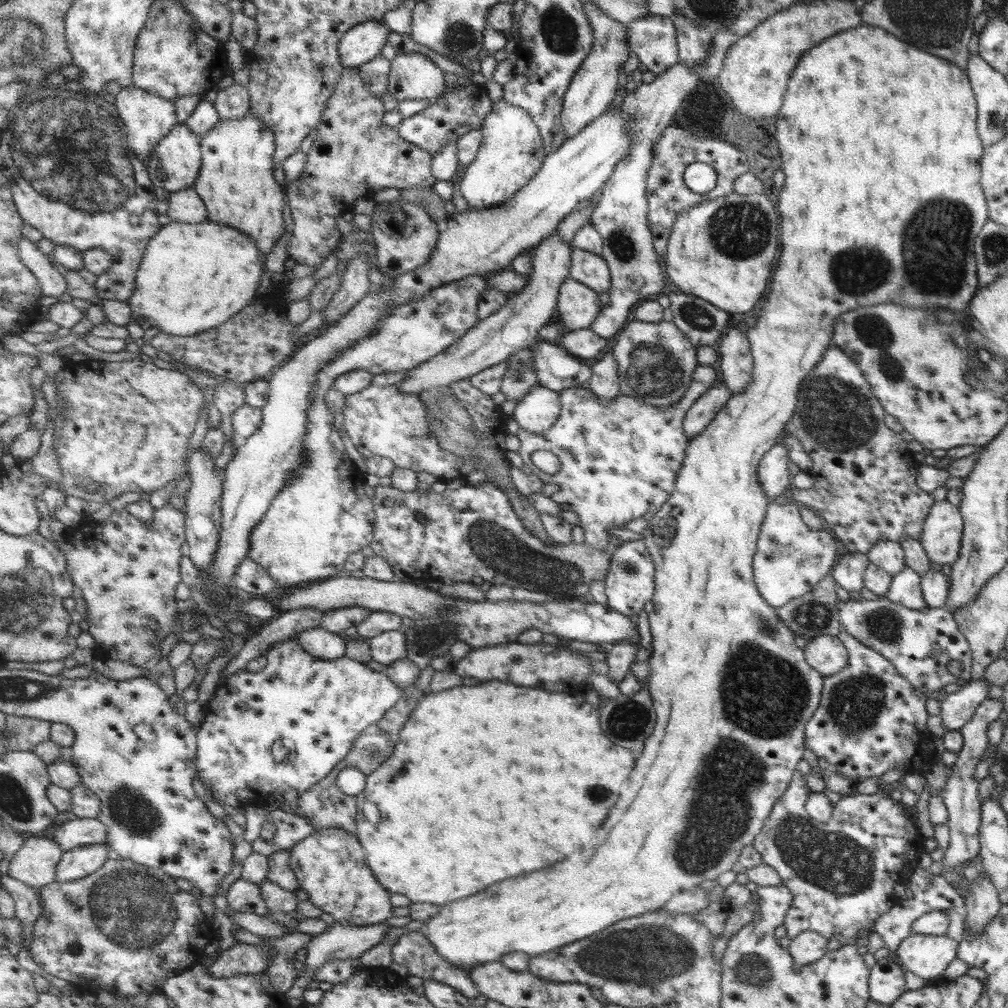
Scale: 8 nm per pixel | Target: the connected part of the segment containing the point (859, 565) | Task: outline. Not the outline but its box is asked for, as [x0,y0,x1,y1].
[828,553,869,593]

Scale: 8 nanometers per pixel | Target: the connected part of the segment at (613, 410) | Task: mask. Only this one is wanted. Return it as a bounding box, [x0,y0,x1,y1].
[516,365,715,551]

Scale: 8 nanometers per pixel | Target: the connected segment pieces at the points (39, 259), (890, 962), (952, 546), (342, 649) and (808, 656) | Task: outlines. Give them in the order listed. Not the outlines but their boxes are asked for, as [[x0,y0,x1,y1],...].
[[17,237,67,299],[868,956,905,1005],[919,499,962,567],[296,626,347,660],[802,635,846,676]]

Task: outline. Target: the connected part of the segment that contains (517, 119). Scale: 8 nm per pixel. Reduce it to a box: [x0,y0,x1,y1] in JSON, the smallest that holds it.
[460,98,548,209]

